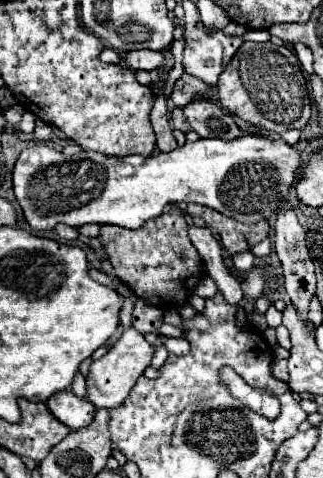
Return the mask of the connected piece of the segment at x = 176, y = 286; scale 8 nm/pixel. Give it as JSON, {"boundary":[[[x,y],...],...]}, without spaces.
{"boundary":[[[180,208],[160,214],[135,230],[102,224],[98,240],[110,258],[114,274],[126,282],[136,296],[162,310],[180,310],[204,278],[204,262],[188,238],[186,214]]]}

